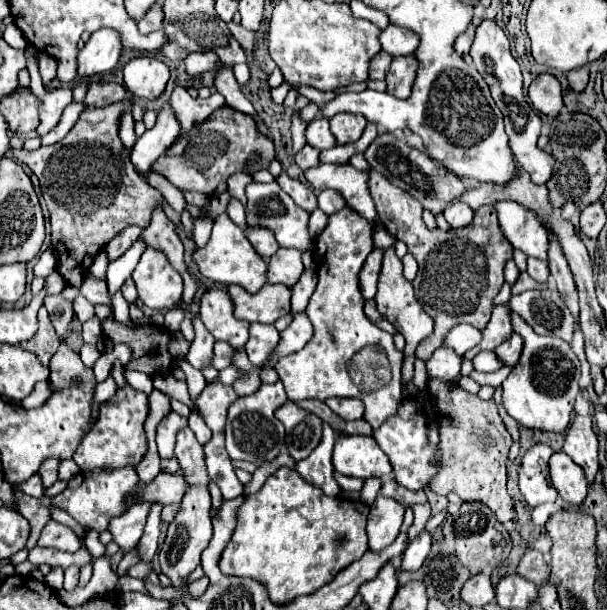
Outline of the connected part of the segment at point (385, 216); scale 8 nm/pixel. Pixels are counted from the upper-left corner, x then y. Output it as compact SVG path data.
M376 170L370 172L368 184L380 222L396 240L406 242L408 252L418 260L420 270L414 278L414 290L418 302L434 320L434 334L418 346L416 358L428 362L434 350L444 344L444 338L452 330L452 326L464 322L476 326L478 330L484 330L490 320L492 300L504 284L504 266L508 260L512 260L514 248L504 238L496 218L496 210L492 206L478 208L474 212L472 224L464 228L450 232L432 232L422 220L422 206L416 198L412 198L398 186L392 186L382 174L376 174Z

